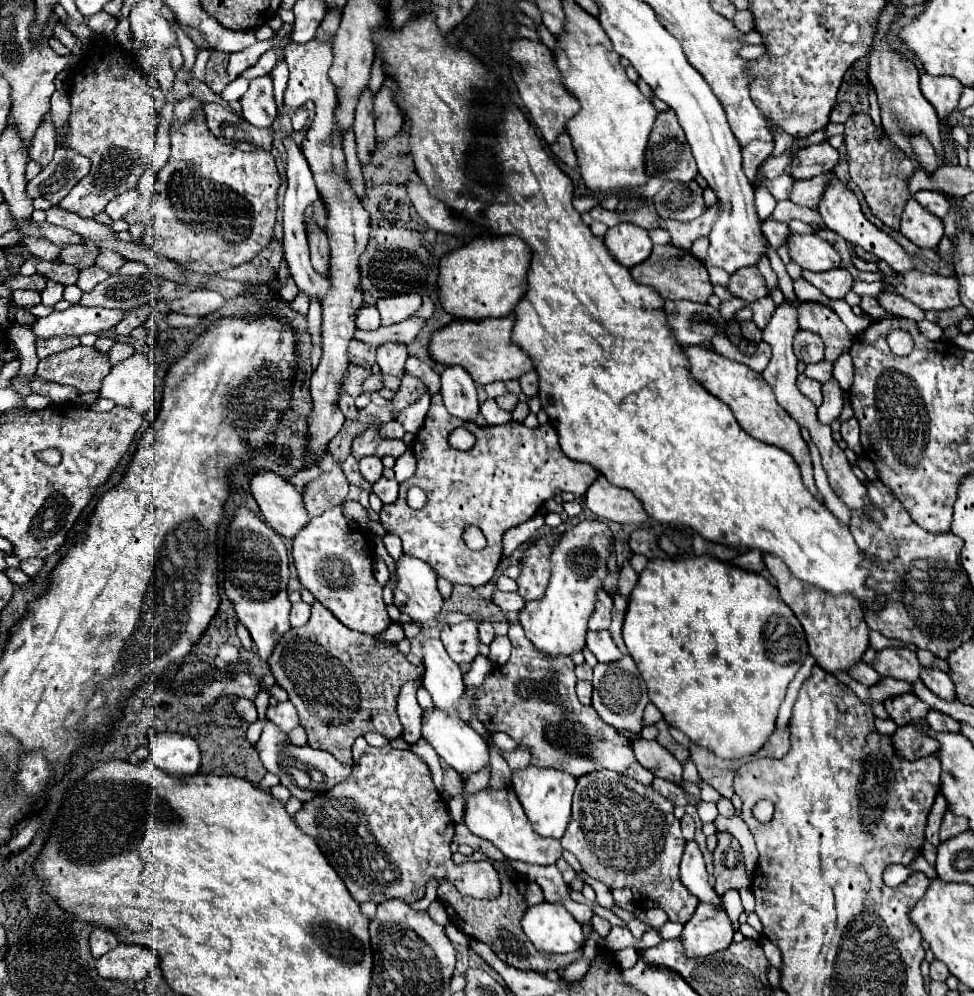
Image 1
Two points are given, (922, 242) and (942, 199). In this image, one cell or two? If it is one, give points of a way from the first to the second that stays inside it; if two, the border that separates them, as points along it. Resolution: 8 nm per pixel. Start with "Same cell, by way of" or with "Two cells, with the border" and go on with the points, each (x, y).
Two cells, with the border (914, 196), (915, 200), (919, 202), (919, 204), (923, 206), (923, 208), (929, 210), (929, 212), (937, 216), (937, 218), (943, 219)

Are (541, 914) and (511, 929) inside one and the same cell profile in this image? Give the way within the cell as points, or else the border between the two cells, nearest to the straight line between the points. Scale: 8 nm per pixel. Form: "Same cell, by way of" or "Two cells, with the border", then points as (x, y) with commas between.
Two cells, with the border (528, 907), (521, 920), (521, 926), (526, 937), (537, 950), (549, 954), (567, 955), (582, 949)

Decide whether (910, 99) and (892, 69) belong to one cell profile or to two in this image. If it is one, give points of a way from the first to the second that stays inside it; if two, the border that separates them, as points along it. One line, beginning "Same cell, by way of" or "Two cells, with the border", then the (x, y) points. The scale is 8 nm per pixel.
Same cell, by way of (904, 85)

